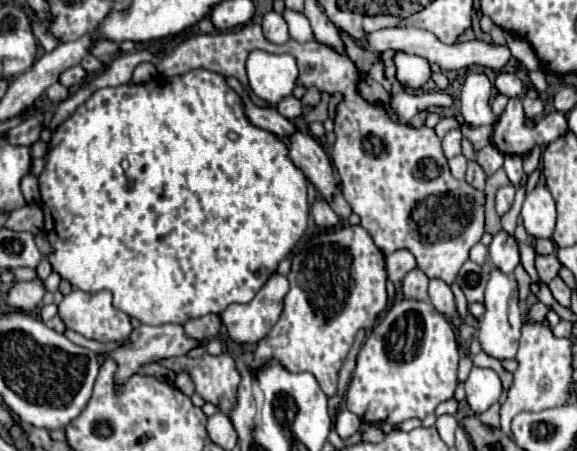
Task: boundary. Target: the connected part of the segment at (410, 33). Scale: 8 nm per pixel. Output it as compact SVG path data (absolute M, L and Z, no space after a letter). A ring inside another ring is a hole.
M393 27L393 29L381 29L375 33L369 33L369 45L375 51L387 51L387 49L395 49L395 51L403 51L403 53L411 53L411 55L419 55L425 57L429 63L437 63L441 69L465 69L471 65L481 65L481 67L489 67L489 69L501 69L507 65L509 61L509 49L505 45L497 45L497 43L485 43L479 39L471 39L471 41L457 41L457 45L445 45L441 43L437 37L433 37L433 33L417 29L417 27Z

